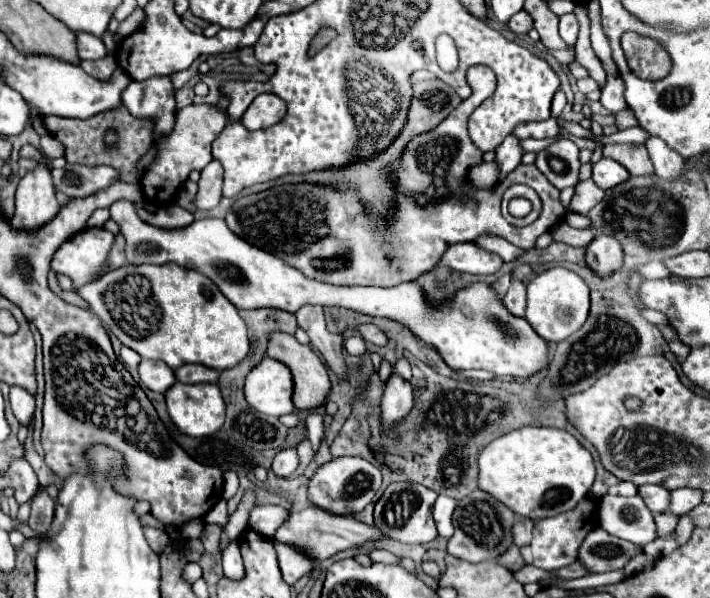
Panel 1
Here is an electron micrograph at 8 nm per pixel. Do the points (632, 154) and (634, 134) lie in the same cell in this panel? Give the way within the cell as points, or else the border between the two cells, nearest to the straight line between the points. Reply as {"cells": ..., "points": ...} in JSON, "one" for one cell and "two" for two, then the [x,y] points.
{"cells":"two","points":[[604,145],[618,143],[645,144]]}

